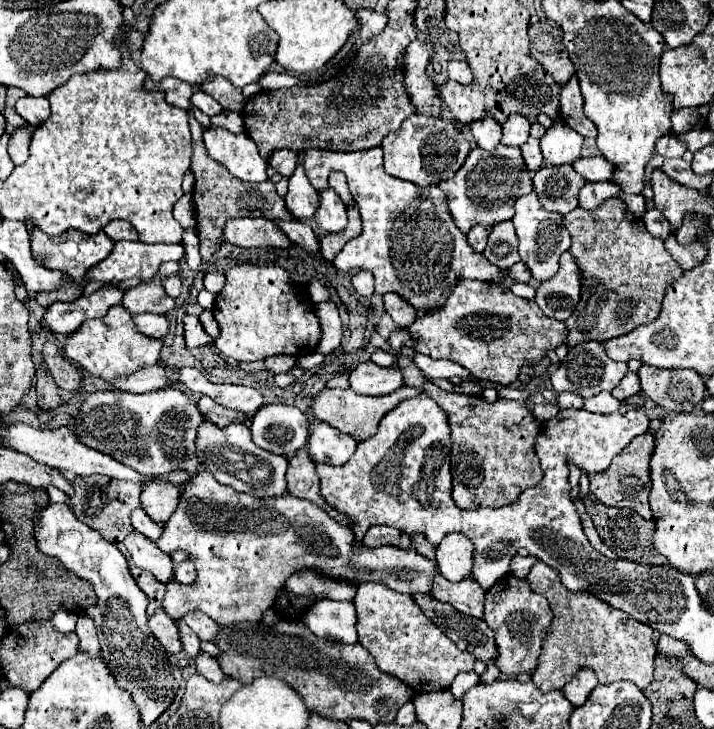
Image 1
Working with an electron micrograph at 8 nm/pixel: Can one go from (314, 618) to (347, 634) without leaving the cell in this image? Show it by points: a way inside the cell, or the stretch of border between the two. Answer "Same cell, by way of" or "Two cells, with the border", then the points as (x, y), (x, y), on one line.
Same cell, by way of (330, 623)

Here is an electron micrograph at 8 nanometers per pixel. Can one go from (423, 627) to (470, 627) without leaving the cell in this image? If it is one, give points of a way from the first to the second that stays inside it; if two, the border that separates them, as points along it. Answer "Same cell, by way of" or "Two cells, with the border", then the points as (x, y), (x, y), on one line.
Two cells, with the border (413, 595), (416, 603), (425, 611), (425, 614), (461, 650), (471, 653), (475, 656), (476, 660)

